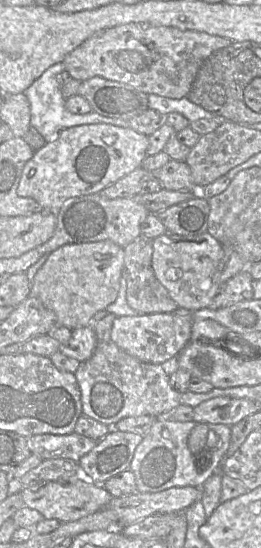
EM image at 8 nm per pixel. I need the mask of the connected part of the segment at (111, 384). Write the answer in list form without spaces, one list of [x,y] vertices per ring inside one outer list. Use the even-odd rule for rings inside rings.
[[[114,314],[93,321],[97,344],[92,357],[80,362],[75,372],[81,391],[82,414],[108,426],[126,417],[159,416],[180,405],[181,393],[170,383],[169,375],[160,364],[143,362],[122,350],[111,338]]]

